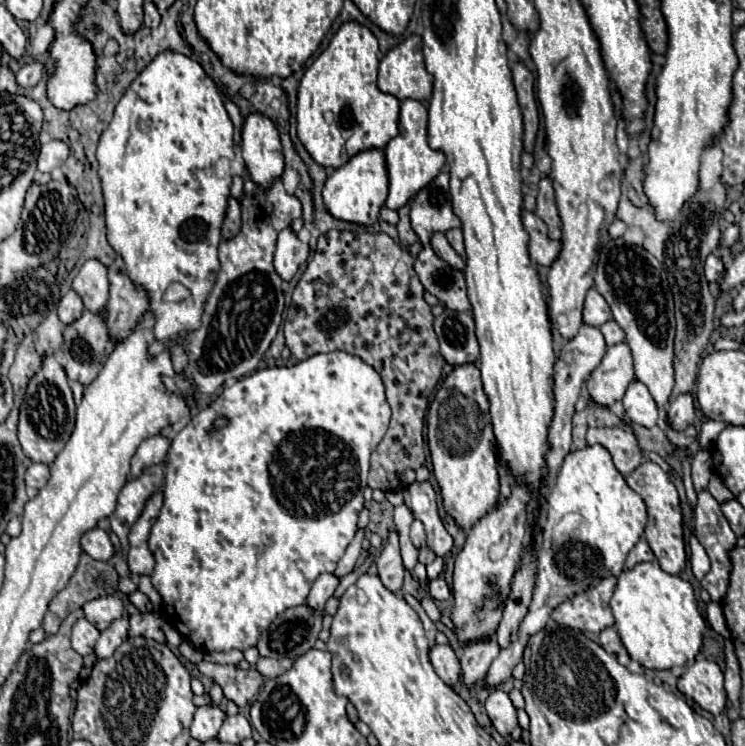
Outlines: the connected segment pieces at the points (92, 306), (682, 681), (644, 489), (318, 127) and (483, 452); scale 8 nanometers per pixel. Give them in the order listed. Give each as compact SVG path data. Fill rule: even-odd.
M95 259L85 261L77 277L73 279L73 289L75 293L79 293L87 311L103 313L109 297L107 269Z
M695 661L677 681L679 691L693 699L701 709L719 715L725 709L727 693L723 687L723 671L715 661Z
M643 461L631 475L625 477L627 485L639 493L647 505L649 513L649 523L645 529L647 543L651 551L655 553L657 563L665 573L677 575L685 567L685 543L683 543L683 525L681 525L681 505L679 505L679 495L675 485L671 483L669 475L655 463Z
M347 21L341 25L341 29L335 33L331 39L329 47L305 69L305 75L299 85L299 101L297 101L297 137L307 149L307 153L319 163L321 167L333 167L337 169L339 165L345 163L345 159L339 155L341 147L347 147L347 159L353 157L355 153L367 151L367 149L385 149L387 141L399 133L399 101L393 95L381 93L377 89L377 67L379 67L379 43L375 35L355 23ZM331 111L335 115L335 121L329 125L323 115Z
M459 365L447 375L445 385L439 387L429 405L427 427L433 475L441 489L443 507L447 515L469 533L469 529L495 507L499 497L497 441L491 427L489 401L481 385L481 373L475 365Z

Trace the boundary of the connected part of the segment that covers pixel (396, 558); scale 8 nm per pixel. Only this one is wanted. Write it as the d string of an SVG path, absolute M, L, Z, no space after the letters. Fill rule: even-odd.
M393 531L389 535L387 545L383 547L379 559L377 559L377 569L379 569L379 577L383 581L383 585L389 591L399 591L403 585L403 573L405 567L401 563L401 555L399 555L399 541L397 541L397 533Z

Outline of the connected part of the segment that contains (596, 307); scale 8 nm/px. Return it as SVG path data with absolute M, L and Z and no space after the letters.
M589 289L587 299L585 299L585 309L583 309L583 323L601 327L609 319L611 319L611 309L607 301L603 299L601 293L597 293L595 289Z

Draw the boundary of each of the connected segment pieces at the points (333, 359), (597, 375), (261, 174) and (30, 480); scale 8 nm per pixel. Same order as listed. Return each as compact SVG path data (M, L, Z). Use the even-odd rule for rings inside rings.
M343 351L313 355L293 367L273 367L255 371L249 377L239 379L235 385L227 387L213 405L201 409L197 415L191 417L191 423L185 425L177 437L173 439L169 453L167 453L167 467L173 471L173 477L165 483L165 501L161 513L151 527L149 549L155 555L155 571L151 575L153 587L159 591L163 599L163 619L177 627L177 631L193 643L201 651L231 651L239 649L245 651L255 647L263 629L271 625L271 621L289 607L303 605L313 581L321 573L333 573L337 561L343 557L347 545L353 541L357 531L357 515L363 509L363 491L367 487L367 471L369 471L369 457L373 449L383 439L391 419L391 409L385 399L385 387L381 377L373 367L363 363L359 357L353 357ZM225 415L229 425L223 429L215 429L213 421Z
M617 343L613 347L607 347L603 361L587 379L587 391L597 405L611 407L623 397L625 389L633 379L635 373L631 349L627 343Z
M253 113L245 119L241 151L247 173L259 187L269 189L273 181L281 177L285 161L281 153L279 133L267 117Z
M33 463L25 473L25 483L29 487L41 489L43 485L47 485L47 481L49 481L49 467L45 463Z

